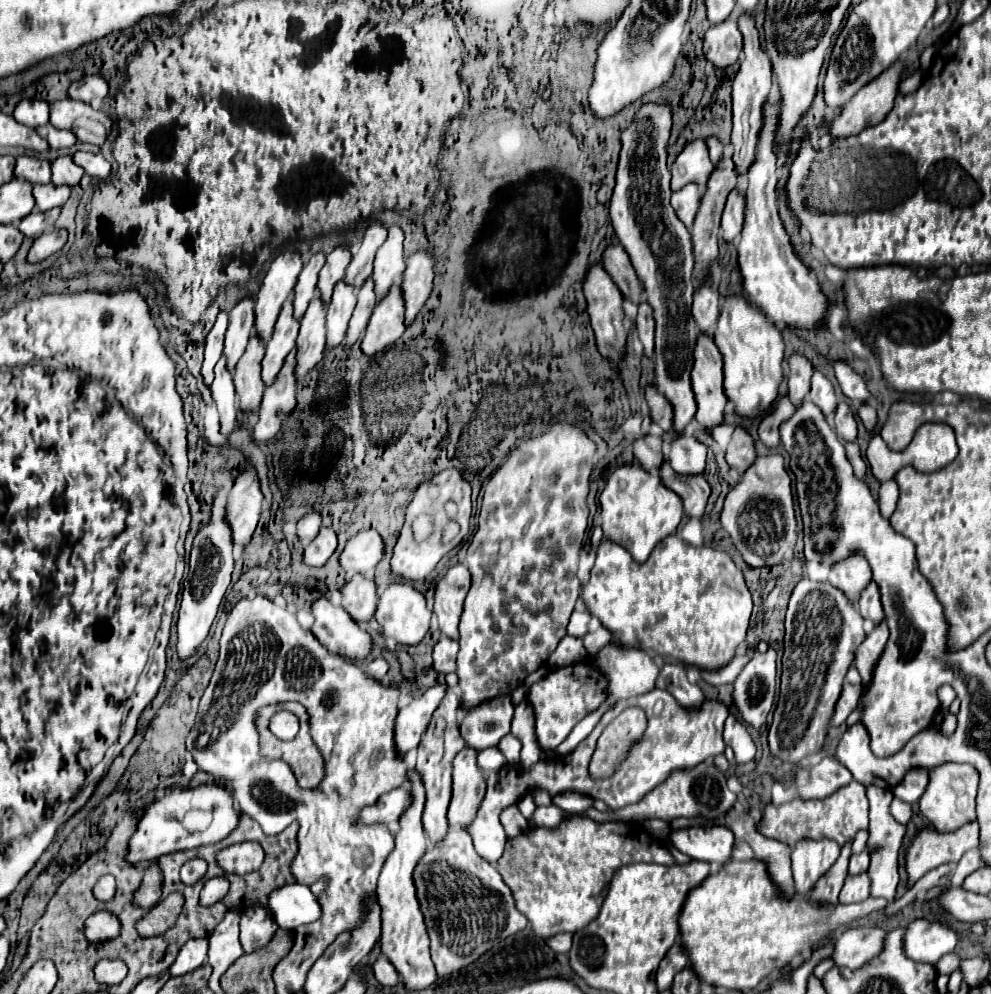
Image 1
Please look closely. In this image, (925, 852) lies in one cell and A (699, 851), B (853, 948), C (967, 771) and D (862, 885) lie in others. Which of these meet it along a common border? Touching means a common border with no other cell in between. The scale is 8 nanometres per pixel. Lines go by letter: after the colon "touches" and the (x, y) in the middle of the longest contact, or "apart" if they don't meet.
A: apart
B: apart
C: touches (950, 831)
D: apart

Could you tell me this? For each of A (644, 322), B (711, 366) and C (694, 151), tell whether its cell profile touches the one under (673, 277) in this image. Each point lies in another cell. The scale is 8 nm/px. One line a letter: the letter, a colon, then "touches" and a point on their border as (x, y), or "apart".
A: touches (654, 325)
B: touches (690, 377)
C: touches (670, 181)

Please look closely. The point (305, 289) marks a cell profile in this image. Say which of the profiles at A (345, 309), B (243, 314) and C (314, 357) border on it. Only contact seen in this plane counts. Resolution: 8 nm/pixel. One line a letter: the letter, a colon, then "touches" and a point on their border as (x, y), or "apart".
A: apart
B: apart
C: touches (307, 307)

